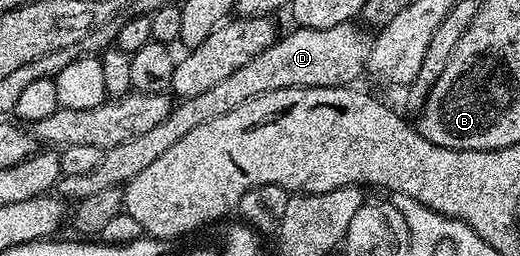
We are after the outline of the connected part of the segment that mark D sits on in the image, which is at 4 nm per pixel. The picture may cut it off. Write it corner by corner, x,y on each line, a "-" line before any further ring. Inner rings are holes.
356,24
325,27
324,30
294,27
287,37
279,36
274,44
260,51
260,55
236,67
236,71
232,71
228,79
220,79
216,87
208,87
208,91
200,95
179,100
165,117
164,123
156,123
156,127
144,131
144,135
136,135
136,139
128,139
105,150
100,167
96,167
96,171
88,171
88,175
63,177
56,186
57,192
66,199
81,199
88,195
96,195
105,189
125,186
133,177
140,175
144,167
150,166
155,159
160,159
160,155
164,155
164,151
168,151
172,143
188,135
188,131
200,127
200,123
211,121
220,115
228,115
228,111
261,93
305,85
332,87
357,82
354,80
361,75
362,69
364,73
367,68
372,37

